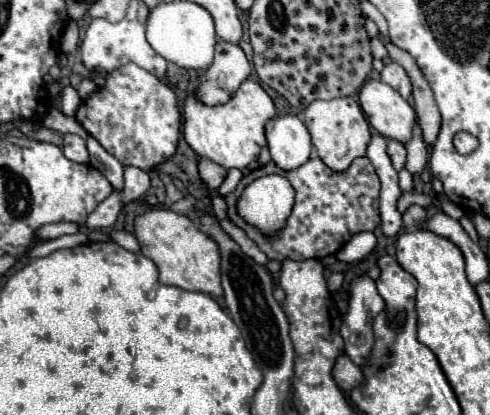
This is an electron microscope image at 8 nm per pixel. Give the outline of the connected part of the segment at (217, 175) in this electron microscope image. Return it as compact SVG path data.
M200 159L200 163L198 163L198 171L200 171L200 177L208 183L210 189L218 189L218 187L222 185L226 173L228 173L224 167L220 167L218 163L208 161L208 159Z

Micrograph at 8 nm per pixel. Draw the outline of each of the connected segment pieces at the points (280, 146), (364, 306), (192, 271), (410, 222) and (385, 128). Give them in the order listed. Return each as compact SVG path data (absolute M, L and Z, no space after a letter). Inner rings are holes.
M296 115L270 119L266 123L266 139L272 161L284 171L302 167L312 155L310 133Z
M368 275L354 277L350 283L350 309L344 315L340 335L344 339L344 353L356 365L366 363L372 347L372 321L384 309L376 283Z
M150 209L136 217L134 235L140 241L142 253L156 263L160 281L164 285L174 285L186 291L200 291L212 297L222 295L218 247L186 215L178 215L170 209Z
M412 205L406 213L404 213L404 225L408 227L408 229L416 229L416 227L420 227L420 223L426 219L426 211L422 209L422 207L418 207L418 205Z
M366 79L358 93L358 103L370 127L386 139L406 143L412 137L416 113L390 85L380 79Z

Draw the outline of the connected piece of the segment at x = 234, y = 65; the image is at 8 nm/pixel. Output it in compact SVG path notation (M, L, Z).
M218 41L212 65L198 77L196 99L204 105L222 105L248 77L250 63L240 45Z

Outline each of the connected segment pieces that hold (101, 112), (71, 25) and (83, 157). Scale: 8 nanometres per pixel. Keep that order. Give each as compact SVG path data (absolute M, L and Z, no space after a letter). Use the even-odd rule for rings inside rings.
M134 63L110 71L104 87L80 103L76 121L124 167L138 167L142 171L150 171L170 159L180 137L180 109L174 91Z
M70 19L62 33L62 51L72 53L76 49L76 45L78 45L78 25L76 25L76 21Z
M66 133L64 135L64 155L70 159L70 161L76 161L76 163L88 163L88 151L86 151L86 141L78 135L72 135L72 133Z

